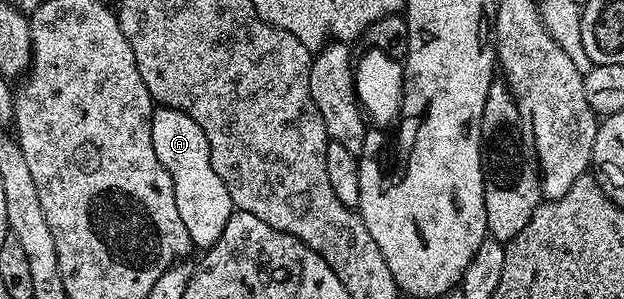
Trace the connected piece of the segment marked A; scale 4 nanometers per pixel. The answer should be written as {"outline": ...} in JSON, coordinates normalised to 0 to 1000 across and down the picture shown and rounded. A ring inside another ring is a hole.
{"outline":[[[268,355],[248,365],[244,388],[244,495],[250,495],[250,535],[256,535],[269,589],[276,589],[282,696],[288,706],[288,736],[295,736],[295,763],[301,763],[306,813],[322,829],[343,823],[378,692],[365,656],[365,629],[359,629],[359,602],[353,602],[353,589],[346,589],[346,562],[340,562],[327,428],[321,428],[321,415],[314,415],[314,401],[292,368]]]}

